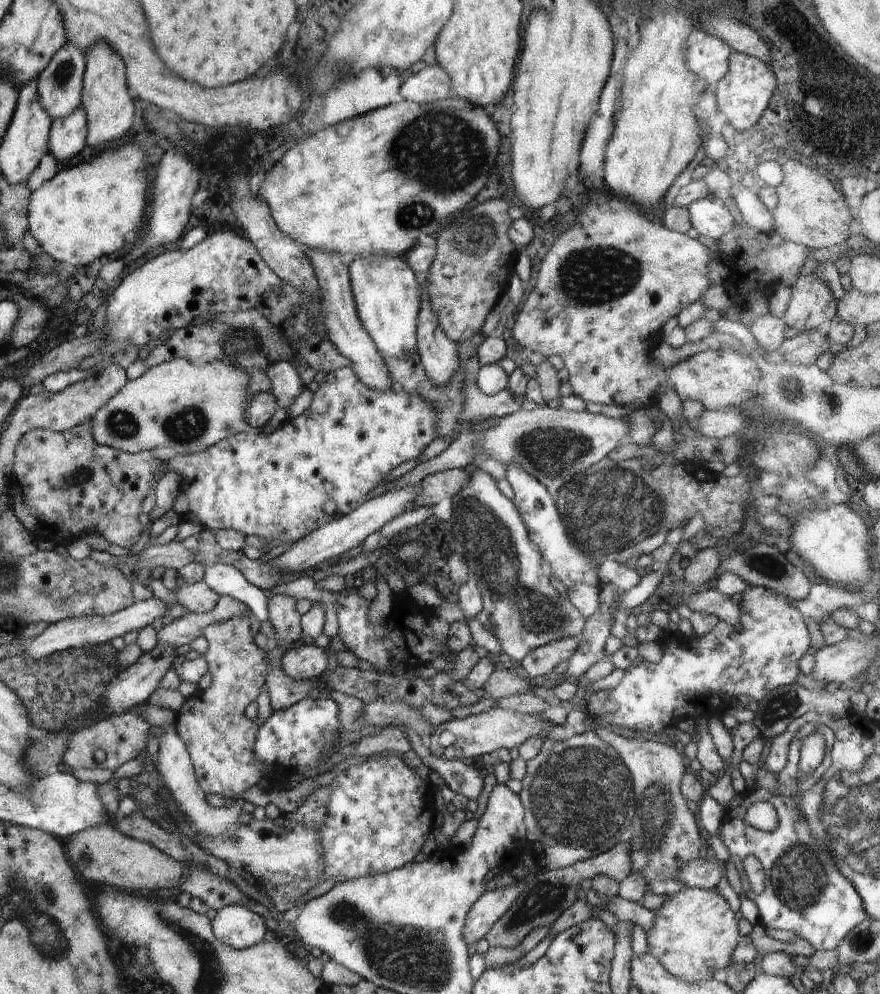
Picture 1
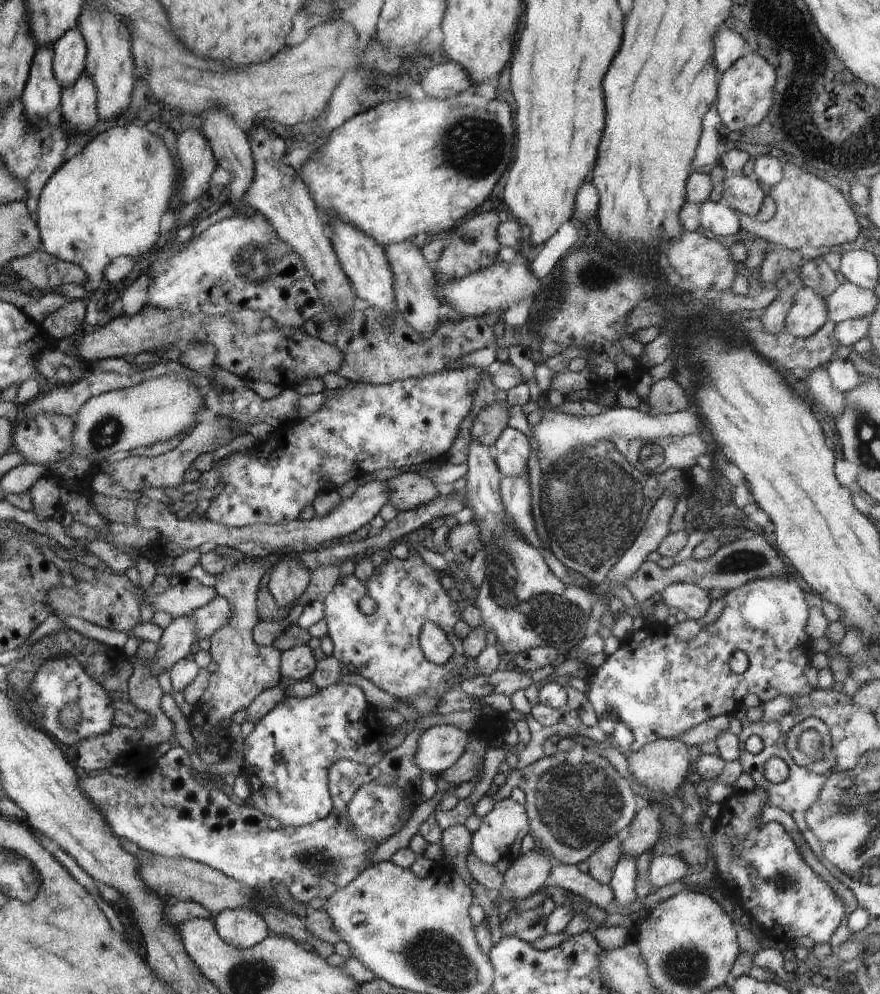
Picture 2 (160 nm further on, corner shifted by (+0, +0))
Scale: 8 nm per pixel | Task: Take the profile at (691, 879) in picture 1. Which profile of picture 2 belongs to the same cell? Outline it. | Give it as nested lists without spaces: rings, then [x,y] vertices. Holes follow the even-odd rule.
[[[656,854],[649,864],[646,876],[652,886],[662,887],[675,884],[692,871],[681,858]]]

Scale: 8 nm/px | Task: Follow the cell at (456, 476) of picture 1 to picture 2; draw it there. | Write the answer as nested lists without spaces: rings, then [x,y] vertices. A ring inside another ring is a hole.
[[[401,473],[388,479],[389,503],[399,511],[416,508],[438,495],[434,482],[418,473]]]

